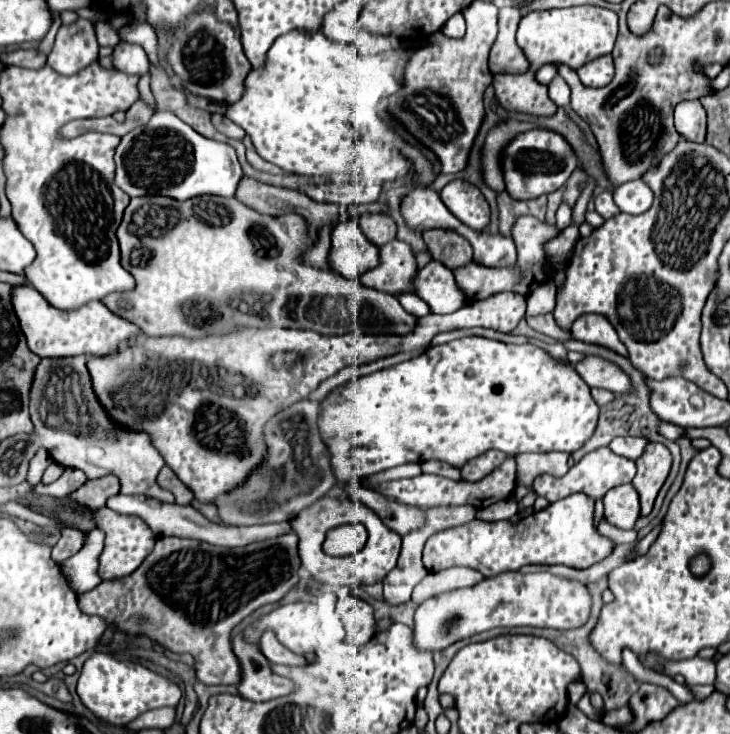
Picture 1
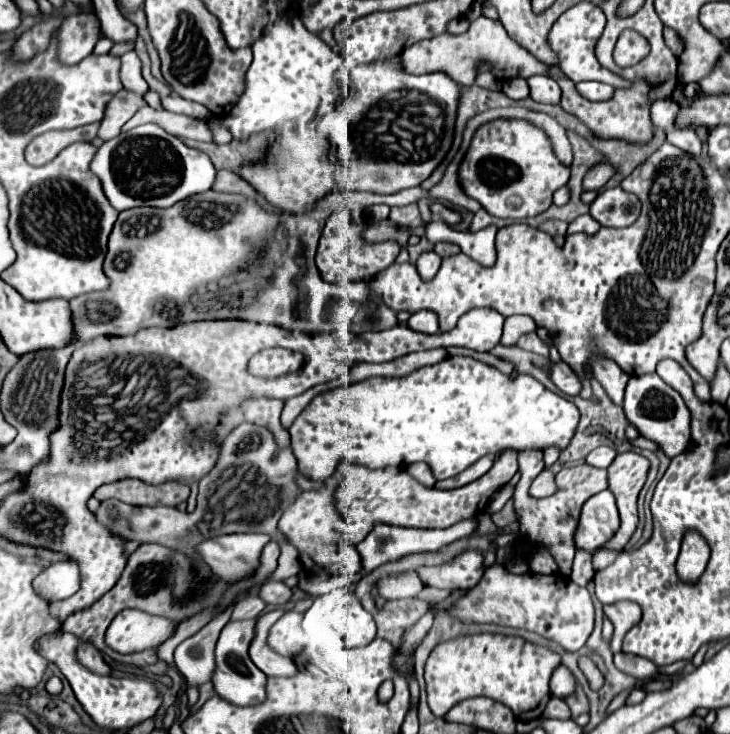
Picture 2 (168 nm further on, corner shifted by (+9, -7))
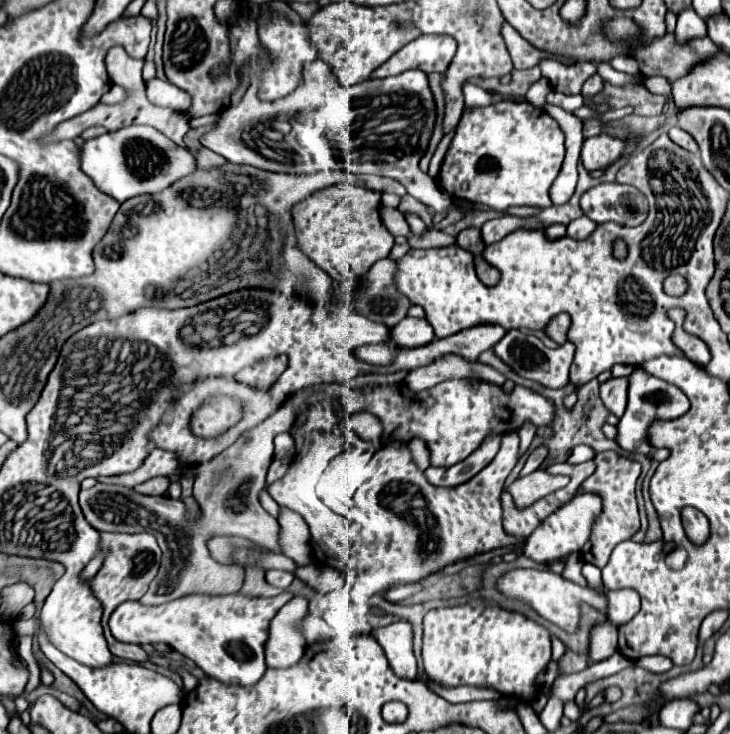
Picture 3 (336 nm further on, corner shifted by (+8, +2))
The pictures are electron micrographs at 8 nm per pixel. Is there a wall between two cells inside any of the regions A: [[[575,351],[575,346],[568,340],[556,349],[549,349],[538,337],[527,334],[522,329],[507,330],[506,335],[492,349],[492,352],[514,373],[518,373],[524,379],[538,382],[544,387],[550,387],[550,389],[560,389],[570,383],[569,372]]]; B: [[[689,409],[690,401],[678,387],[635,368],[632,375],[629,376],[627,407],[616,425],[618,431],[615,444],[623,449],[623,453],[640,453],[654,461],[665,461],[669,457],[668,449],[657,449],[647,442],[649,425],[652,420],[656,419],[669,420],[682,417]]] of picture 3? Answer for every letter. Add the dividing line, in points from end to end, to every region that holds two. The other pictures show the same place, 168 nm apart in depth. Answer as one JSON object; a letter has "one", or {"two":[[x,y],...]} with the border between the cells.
{"A":"one","B":"one"}

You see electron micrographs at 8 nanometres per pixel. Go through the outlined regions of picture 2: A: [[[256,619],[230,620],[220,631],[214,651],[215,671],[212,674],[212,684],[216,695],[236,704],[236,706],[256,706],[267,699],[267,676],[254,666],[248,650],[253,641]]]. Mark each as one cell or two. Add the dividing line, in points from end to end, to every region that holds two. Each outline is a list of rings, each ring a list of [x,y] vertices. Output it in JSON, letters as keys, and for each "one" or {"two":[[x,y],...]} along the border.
{"A":"one"}

